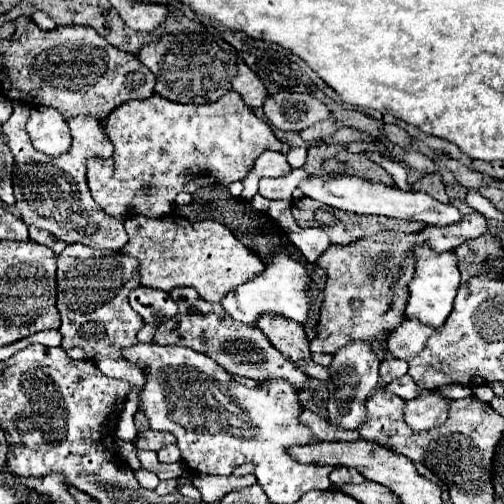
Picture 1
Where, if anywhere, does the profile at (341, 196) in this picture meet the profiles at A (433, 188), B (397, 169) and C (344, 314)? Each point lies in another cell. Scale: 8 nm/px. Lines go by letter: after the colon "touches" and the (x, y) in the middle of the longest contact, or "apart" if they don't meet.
A: touches (426, 193)
B: touches (398, 188)
C: touches (446, 225)

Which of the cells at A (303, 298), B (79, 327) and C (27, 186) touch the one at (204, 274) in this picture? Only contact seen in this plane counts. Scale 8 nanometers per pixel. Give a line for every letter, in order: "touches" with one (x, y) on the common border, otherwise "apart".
A: touches (243, 283)
B: touches (134, 259)
C: touches (127, 236)

